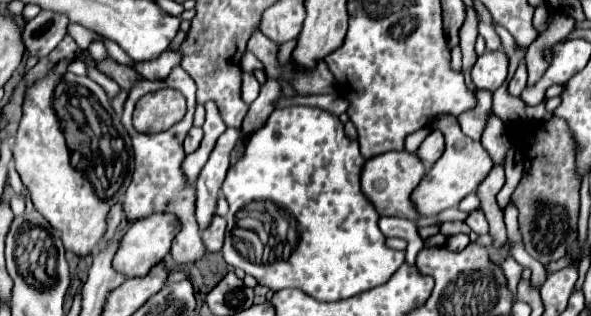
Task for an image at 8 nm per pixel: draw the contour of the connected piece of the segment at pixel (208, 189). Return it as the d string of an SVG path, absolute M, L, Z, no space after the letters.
M227 128L207 164L203 166L197 182L195 182L195 190L197 190L197 210L195 210L195 216L197 216L197 222L199 222L199 230L205 230L213 216L215 216L215 206L217 206L217 198L219 198L219 192L221 192L221 186L225 182L225 176L227 176L227 170L229 170L229 160L231 160L231 152L235 148L235 144L239 142L241 138L241 130L239 128Z

